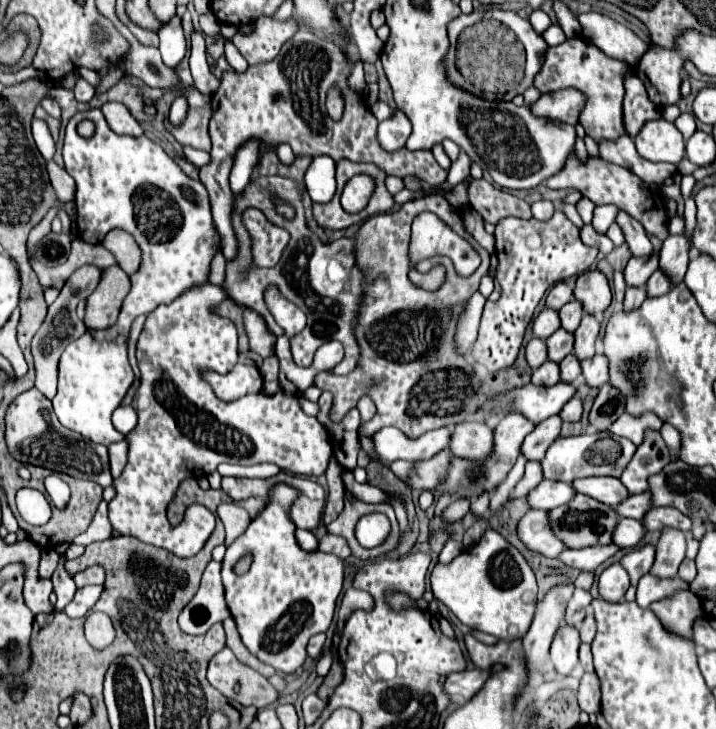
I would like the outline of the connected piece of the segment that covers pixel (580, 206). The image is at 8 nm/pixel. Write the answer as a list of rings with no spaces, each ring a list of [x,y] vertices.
[[[586,197],[581,198],[581,200],[577,202],[577,212],[581,214],[581,218],[583,218],[583,222],[585,222],[585,224],[589,224],[589,222],[591,222],[593,208],[595,208],[595,204],[593,204],[593,202],[589,202]]]

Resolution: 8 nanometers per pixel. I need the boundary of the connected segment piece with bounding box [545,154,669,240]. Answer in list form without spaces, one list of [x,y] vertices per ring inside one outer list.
[[[575,154],[569,156],[565,168],[549,178],[545,182],[547,188],[553,190],[579,190],[583,196],[587,196],[589,200],[593,200],[597,206],[599,204],[617,204],[621,210],[625,210],[629,216],[633,216],[635,220],[639,220],[643,224],[643,228],[647,230],[647,234],[655,234],[657,238],[665,240],[669,236],[667,232],[667,212],[665,206],[661,202],[661,196],[657,192],[645,192],[641,190],[641,180],[637,180],[637,176],[633,176],[633,172],[625,170],[625,168],[617,168],[615,164],[607,164],[601,158],[589,158],[587,164],[581,164]]]

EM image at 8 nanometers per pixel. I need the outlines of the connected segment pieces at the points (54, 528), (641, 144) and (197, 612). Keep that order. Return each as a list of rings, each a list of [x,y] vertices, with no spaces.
[[[61,474],[61,478],[71,488],[69,504],[63,510],[53,508],[53,516],[45,526],[35,528],[25,524],[25,520],[19,520],[19,526],[27,530],[27,534],[39,544],[39,548],[51,548],[61,540],[71,542],[77,534],[85,532],[91,524],[97,504],[103,500],[103,488],[99,484],[89,480],[77,480],[67,474]]]
[[[665,118],[645,124],[645,128],[635,136],[635,146],[637,152],[651,162],[679,164],[685,156],[685,142],[681,132]]]
[[[215,560],[207,565],[195,598],[179,616],[179,626],[183,632],[205,632],[205,628],[211,628],[215,622],[229,618],[229,610],[225,608],[225,592],[221,588],[221,567],[222,564]]]

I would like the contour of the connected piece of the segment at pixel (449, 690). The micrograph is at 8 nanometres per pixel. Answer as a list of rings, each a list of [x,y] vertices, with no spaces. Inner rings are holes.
[[[471,668],[471,670],[449,674],[443,682],[443,690],[451,698],[461,696],[463,700],[471,700],[481,690],[481,684],[485,684],[485,680],[487,680],[487,672]]]

